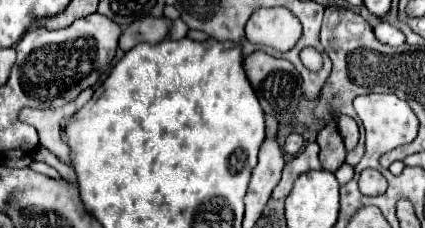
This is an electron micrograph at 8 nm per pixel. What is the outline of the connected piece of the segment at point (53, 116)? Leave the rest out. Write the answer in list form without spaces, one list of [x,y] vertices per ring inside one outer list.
[[[85,89],[71,103],[67,103],[63,107],[55,107],[55,109],[31,109],[31,107],[25,107],[25,109],[21,109],[19,119],[37,129],[39,143],[43,147],[47,147],[61,161],[71,165],[69,147],[61,141],[61,119],[77,113],[77,109],[81,109],[91,99],[91,95],[93,95],[93,89]]]

